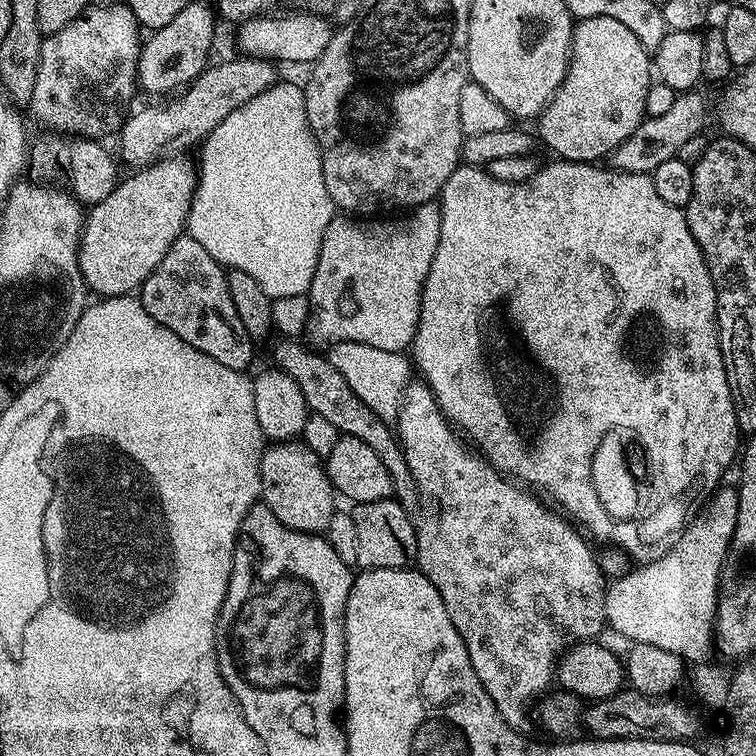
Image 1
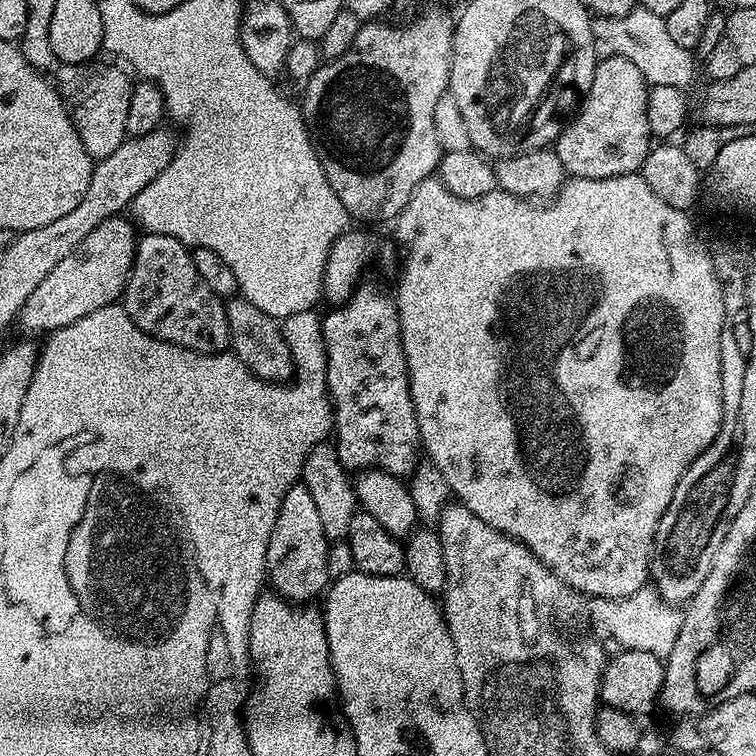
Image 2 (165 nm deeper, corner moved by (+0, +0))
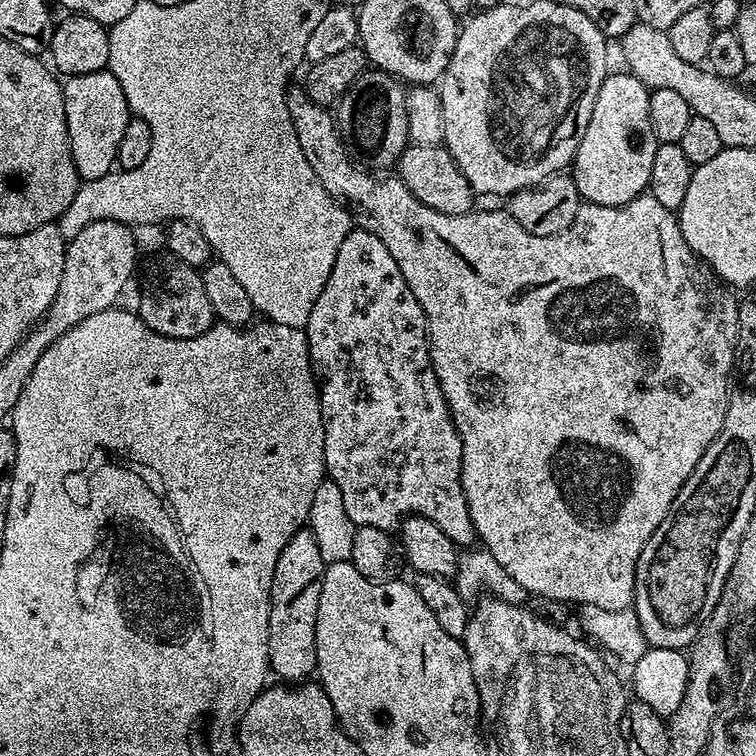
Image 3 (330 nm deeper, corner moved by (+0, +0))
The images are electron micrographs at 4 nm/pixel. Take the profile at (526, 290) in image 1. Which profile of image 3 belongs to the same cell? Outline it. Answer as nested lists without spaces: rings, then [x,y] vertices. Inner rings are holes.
[[[289,87],[286,93],[286,106],[290,110],[290,122],[294,122],[294,134],[298,134],[298,146],[302,146],[302,154],[306,154],[306,162],[310,162],[310,170],[314,170],[314,174],[318,174],[318,182],[322,182],[322,186],[326,186],[326,194],[330,194],[330,198],[337,200],[348,211],[348,215],[352,217],[359,227],[364,228],[378,238],[382,238],[386,250],[390,250],[390,255],[394,258],[394,262],[398,262],[398,270],[402,270],[402,278],[406,278],[406,286],[410,286],[414,298],[418,298],[418,306],[422,306],[424,317],[428,323],[428,353],[432,359],[432,369],[442,386],[442,394],[448,403],[454,426],[462,438],[462,474],[460,475],[460,481],[462,482],[462,490],[466,494],[470,518],[472,519],[472,525],[476,528],[479,543],[483,545],[487,552],[494,554],[494,562],[498,562],[498,566],[502,566],[502,570],[506,570],[506,574],[510,574],[514,578],[514,582],[518,582],[518,586],[525,588],[533,597],[541,596],[544,600],[569,600],[573,606],[581,604],[602,606],[602,610],[632,608],[636,599],[636,567],[638,566],[638,558],[642,554],[650,534],[654,534],[654,530],[658,530],[658,526],[662,522],[662,518],[666,518],[666,514],[670,510],[678,490],[682,490],[686,478],[690,478],[690,474],[694,474],[694,466],[698,466],[702,454],[706,454],[710,442],[714,442],[714,438],[722,430],[722,422],[726,418],[730,395],[728,375],[731,372],[733,375],[734,361],[738,356],[738,329],[740,326],[738,322],[738,314],[740,313],[738,300],[735,300],[728,293],[731,291],[726,287],[724,281],[719,279],[716,273],[701,261],[700,257],[694,255],[690,250],[690,246],[686,246],[686,238],[682,238],[682,230],[680,229],[677,213],[671,208],[662,206],[662,202],[658,202],[658,198],[654,198],[650,194],[635,196],[633,200],[626,202],[622,206],[598,206],[587,202],[581,203],[578,214],[571,226],[558,234],[550,234],[549,236],[539,236],[522,230],[522,226],[518,226],[518,222],[514,222],[514,218],[506,210],[480,213],[473,210],[467,212],[465,216],[442,214],[438,210],[430,210],[430,206],[426,206],[426,202],[418,202],[418,198],[414,198],[414,194],[410,194],[408,187],[395,175],[388,174],[385,175],[388,176],[385,180],[379,180],[376,177],[379,175],[375,171],[357,163],[352,153],[348,151],[348,147],[344,145],[344,141],[340,139],[340,129],[336,126],[333,113],[325,105],[314,102],[309,98],[303,87]]]

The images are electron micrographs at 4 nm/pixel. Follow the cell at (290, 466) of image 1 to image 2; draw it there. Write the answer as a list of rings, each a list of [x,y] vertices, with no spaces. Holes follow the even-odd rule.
[[[298,482],[288,491],[286,498],[282,498],[282,506],[278,510],[278,518],[274,522],[266,550],[266,576],[270,584],[276,587],[273,588],[275,595],[282,596],[289,602],[315,601],[312,599],[316,595],[319,597],[330,584],[328,547],[330,541],[322,530],[322,517],[314,506],[314,498],[310,498],[310,490],[306,490],[306,486]]]

